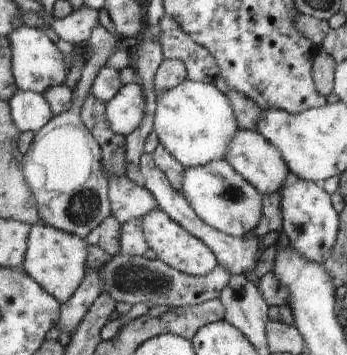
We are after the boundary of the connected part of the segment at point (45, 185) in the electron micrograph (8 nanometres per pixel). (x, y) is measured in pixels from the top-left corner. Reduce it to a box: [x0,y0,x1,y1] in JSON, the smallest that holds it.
[25,24,117,238]

